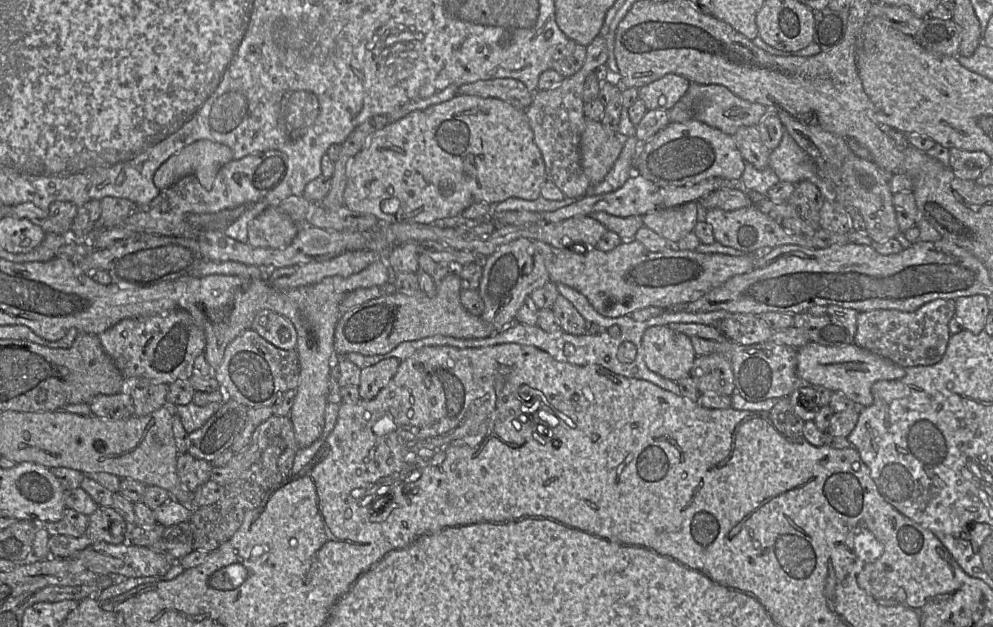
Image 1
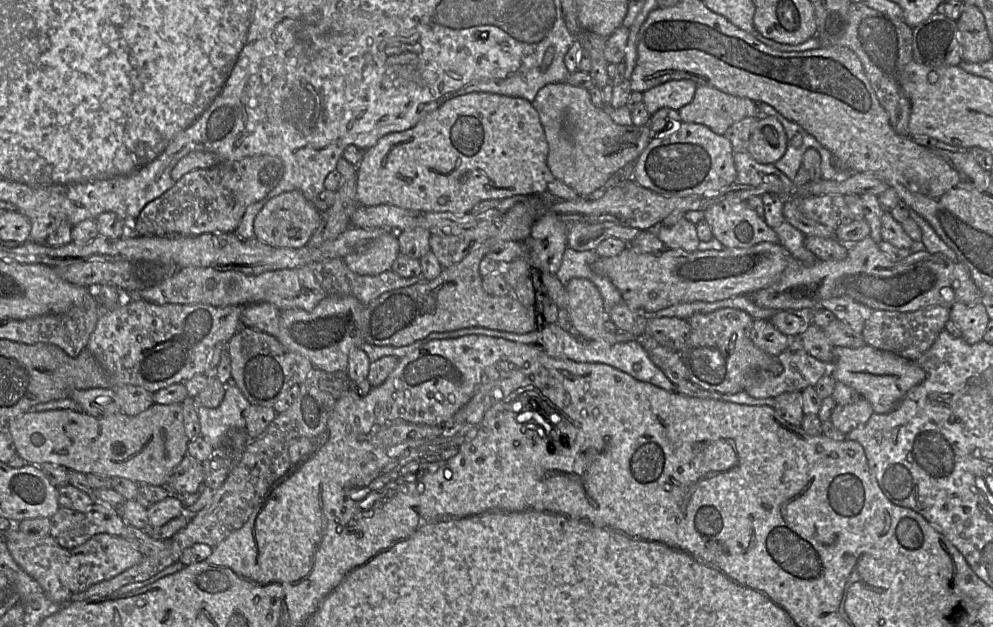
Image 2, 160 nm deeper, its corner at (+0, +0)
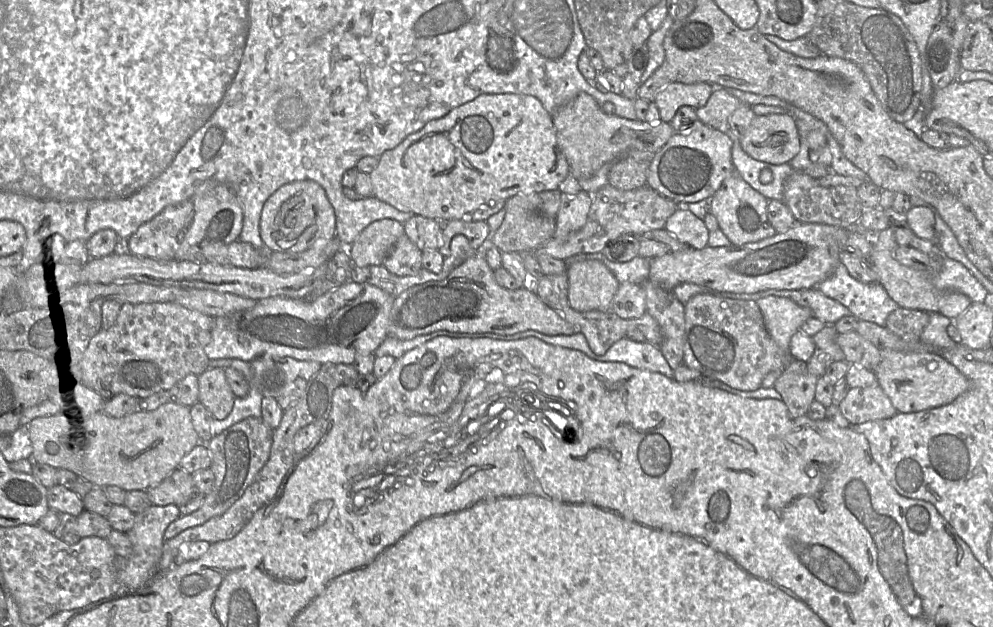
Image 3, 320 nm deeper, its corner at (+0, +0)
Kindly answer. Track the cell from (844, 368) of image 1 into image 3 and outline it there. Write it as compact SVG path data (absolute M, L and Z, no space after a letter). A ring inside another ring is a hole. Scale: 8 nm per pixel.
M880 349L881 361L874 369L878 385L900 413L913 413L951 403L970 388L969 380L938 352L903 352Z

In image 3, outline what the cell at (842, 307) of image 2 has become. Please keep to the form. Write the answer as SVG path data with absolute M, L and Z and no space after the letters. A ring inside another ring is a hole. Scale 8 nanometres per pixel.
M841 263L817 288L848 308L859 321L873 322L880 326L885 326L889 314L900 307L880 283L856 280Z

